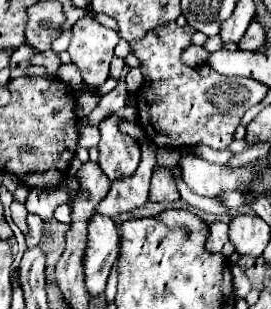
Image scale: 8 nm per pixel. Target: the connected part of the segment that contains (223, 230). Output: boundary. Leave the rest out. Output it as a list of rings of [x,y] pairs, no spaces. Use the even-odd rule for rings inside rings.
[[[219,220],[209,222],[209,236],[207,236],[205,248],[209,252],[221,254],[223,258],[229,258],[235,252],[235,246],[231,244],[231,240],[227,236],[227,224],[225,222],[219,222]]]

